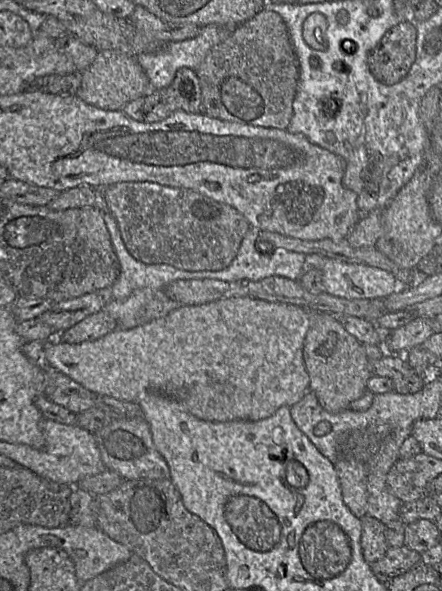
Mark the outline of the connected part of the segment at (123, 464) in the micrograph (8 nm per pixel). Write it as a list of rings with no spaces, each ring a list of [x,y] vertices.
[[[145,419],[112,420],[106,427],[93,435],[106,469],[117,473],[124,481],[170,479],[169,466],[156,449],[149,424]]]

